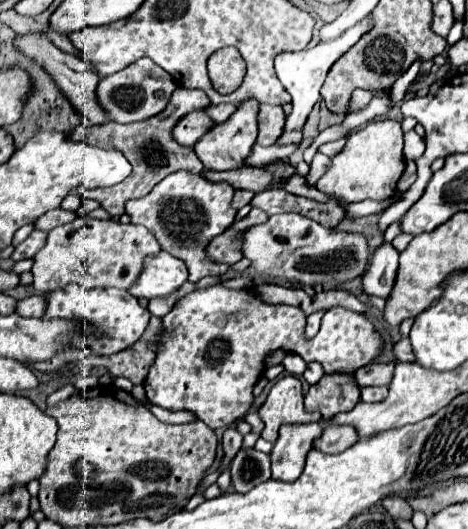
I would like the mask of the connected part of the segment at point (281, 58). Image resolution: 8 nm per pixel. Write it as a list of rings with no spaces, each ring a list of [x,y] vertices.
[[[362,19],[360,23],[356,23],[354,27],[350,27],[342,37],[338,39],[332,39],[332,41],[326,41],[326,43],[318,43],[316,47],[312,49],[302,49],[300,53],[298,51],[282,51],[276,55],[276,75],[280,79],[280,83],[284,85],[284,89],[292,95],[292,113],[286,117],[286,125],[284,125],[284,133],[290,133],[290,131],[302,131],[304,125],[306,125],[306,119],[314,107],[314,103],[320,99],[320,87],[324,83],[324,77],[328,73],[328,69],[332,67],[332,63],[342,55],[346,53],[368,29],[370,29],[370,19]]]

